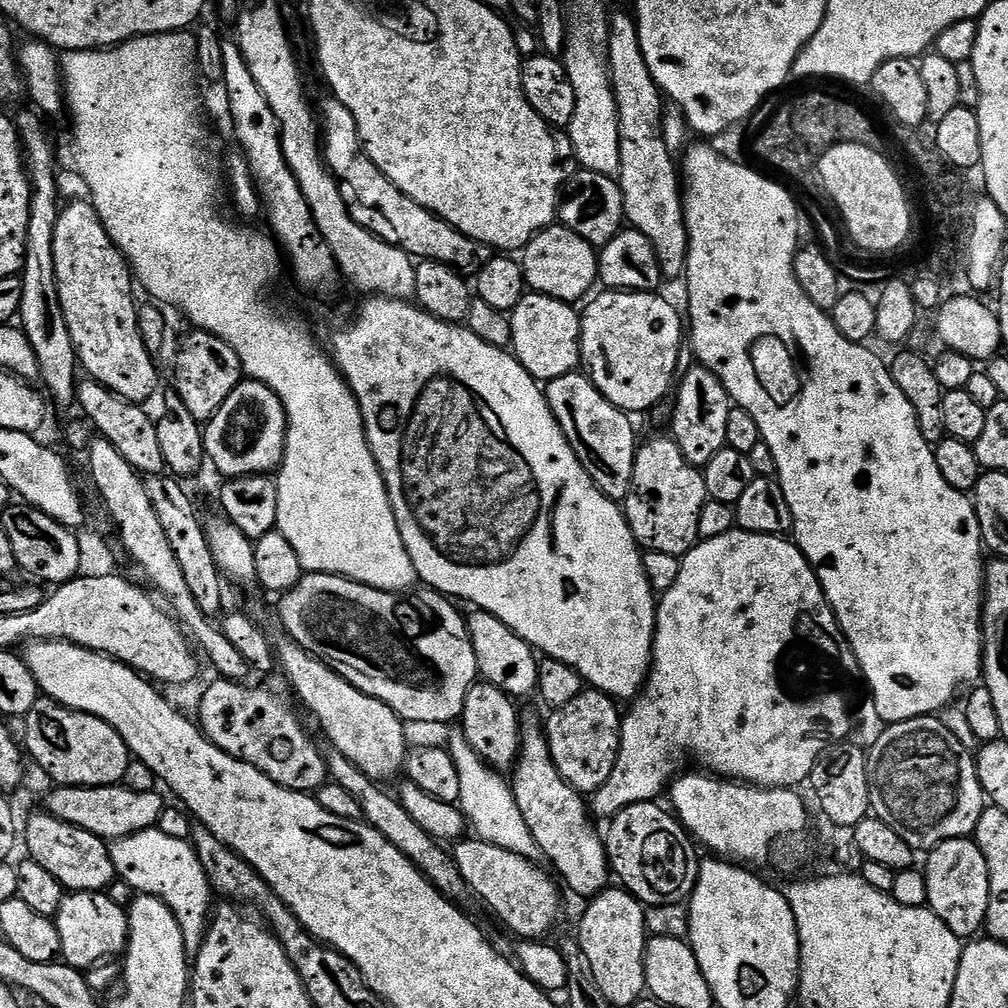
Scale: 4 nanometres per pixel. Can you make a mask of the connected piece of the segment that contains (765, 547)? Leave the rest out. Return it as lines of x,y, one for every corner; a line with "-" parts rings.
733,530
726,534
718,534
718,538
710,538
709,540
700,540
694,547
687,552
681,559
680,569
678,570
678,582
674,582
674,586
670,586
668,592
663,593
659,597
658,607
656,610
656,637
652,643
652,667
648,674
648,679
643,688
640,690
639,696
631,701
629,712
623,713
620,722
620,749
618,750
618,758
614,762
614,770
610,774
610,778
606,778
606,782
598,789
597,792
591,793
590,808
597,817
605,816
611,818
616,816
624,808
629,808
635,804
647,804
655,801
656,796
665,795
666,789
676,779
681,771
680,763
683,762
684,756
693,756
700,764
705,764
709,773
715,774
721,778
727,778
737,782
743,782
758,788
790,788
795,789
796,784
800,784
811,777
814,766
819,762
820,757
832,747
833,744
842,744
849,739
848,736
852,732
852,711
856,708
856,699
860,696
860,688
862,692
862,673
860,671
860,663
854,654
854,650
848,645
848,640
844,637
844,632
840,628
839,622
836,620
834,610
830,606
830,602
826,598
826,594
822,590
822,586
818,582
816,572
808,565
808,560
801,554
799,548
791,539
782,536
763,536
762,534
754,534
753,532
745,532
743,530

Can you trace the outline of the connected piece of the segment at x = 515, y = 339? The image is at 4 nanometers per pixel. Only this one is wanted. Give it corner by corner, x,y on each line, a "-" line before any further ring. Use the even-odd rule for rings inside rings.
540,292
525,294
518,302
518,306
512,309
510,319
512,321
512,348
520,365
538,382
547,382
554,378
562,378
562,374
570,374
581,367
580,358
580,318
581,313
575,312
573,305
566,300
543,296

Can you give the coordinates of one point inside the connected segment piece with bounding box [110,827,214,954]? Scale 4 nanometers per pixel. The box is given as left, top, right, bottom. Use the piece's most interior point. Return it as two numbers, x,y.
153,864

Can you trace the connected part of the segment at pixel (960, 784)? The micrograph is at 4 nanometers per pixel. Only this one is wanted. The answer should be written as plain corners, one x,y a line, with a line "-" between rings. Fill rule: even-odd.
939,715
919,716
889,724
868,752
871,811
875,819
886,822
913,850
931,850
947,840
971,837
986,807
984,787
980,785
976,757
946,726

